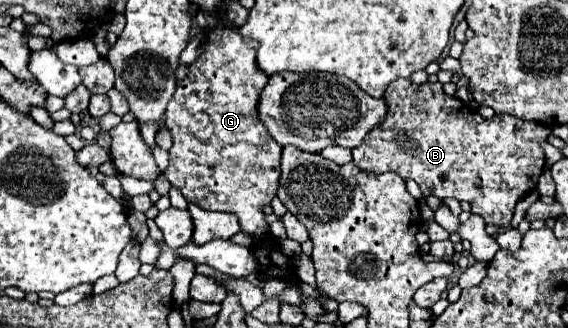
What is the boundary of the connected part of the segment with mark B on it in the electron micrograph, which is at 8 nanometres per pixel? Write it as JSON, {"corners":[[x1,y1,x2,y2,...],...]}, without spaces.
{"corners":[[397,79,387,87,385,101,389,101,389,117,385,119,385,125,373,129,373,133,369,133,369,137,353,149,353,163,371,173,395,171,401,177,411,177,421,187,423,195,469,201,471,211,481,215,485,223,507,227,519,199,537,187,537,181,545,169,545,153,541,145,547,143,551,129,547,125,539,125,537,121,525,121,509,115,483,119,461,99,445,95,441,83,427,81,423,85,415,85,409,79]]}

